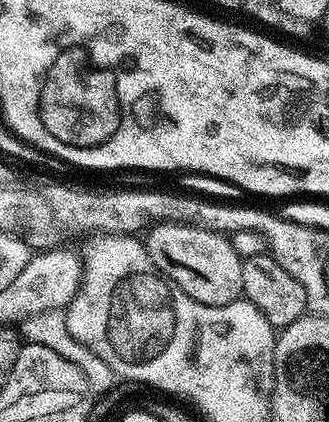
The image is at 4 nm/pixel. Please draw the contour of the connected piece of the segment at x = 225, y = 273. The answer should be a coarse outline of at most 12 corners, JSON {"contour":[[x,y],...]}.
{"contour":[[155,223],[154,269],[196,302],[242,296],[243,258],[225,235]]}

